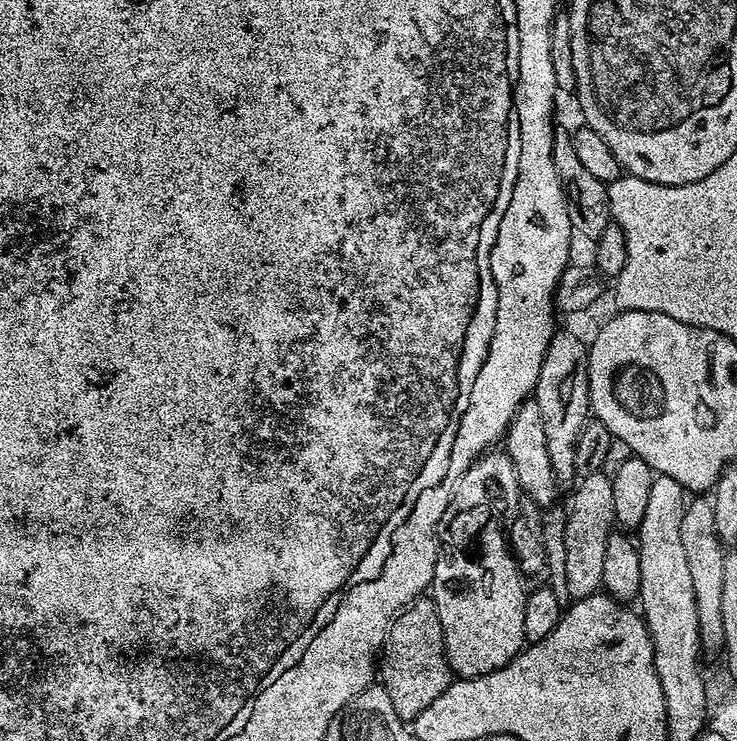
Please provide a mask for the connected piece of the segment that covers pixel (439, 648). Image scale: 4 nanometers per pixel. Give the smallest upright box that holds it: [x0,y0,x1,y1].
[378,598,453,722]

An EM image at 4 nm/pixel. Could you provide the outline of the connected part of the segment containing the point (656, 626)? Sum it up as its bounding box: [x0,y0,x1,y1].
[638,475,702,652]

